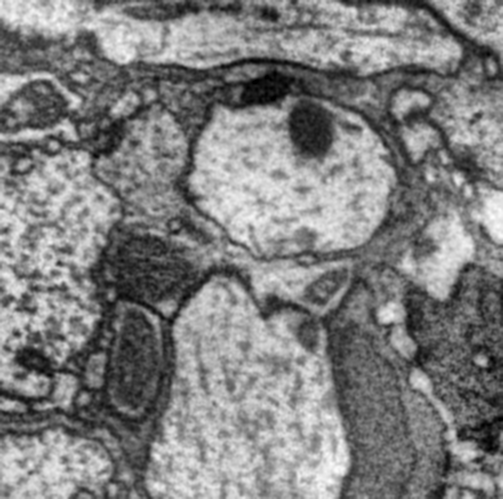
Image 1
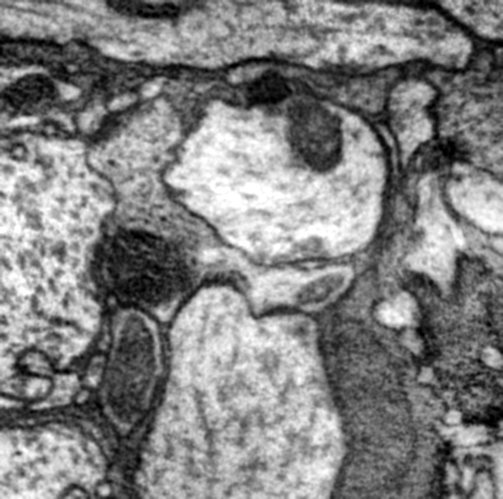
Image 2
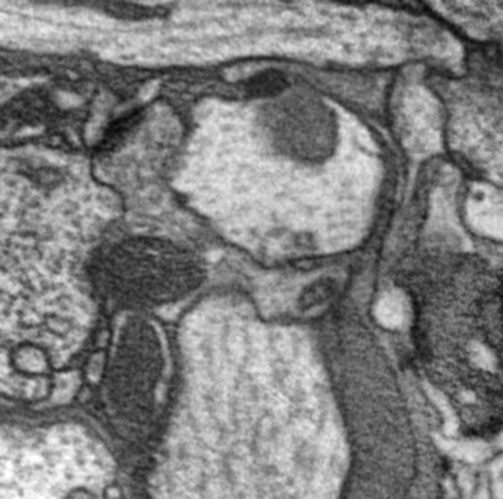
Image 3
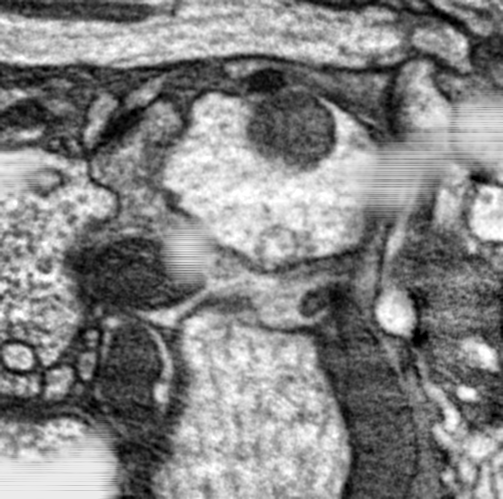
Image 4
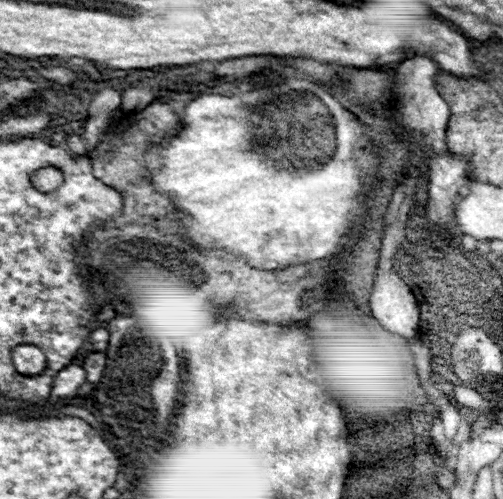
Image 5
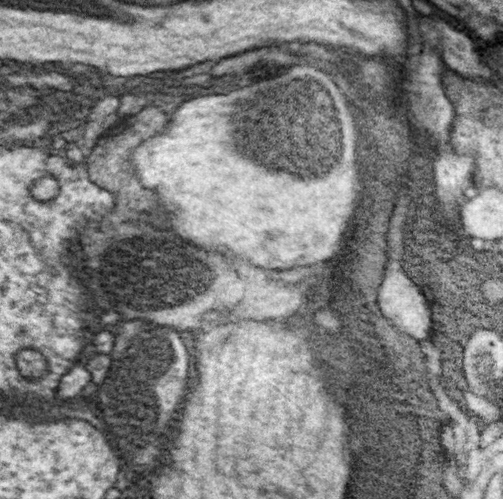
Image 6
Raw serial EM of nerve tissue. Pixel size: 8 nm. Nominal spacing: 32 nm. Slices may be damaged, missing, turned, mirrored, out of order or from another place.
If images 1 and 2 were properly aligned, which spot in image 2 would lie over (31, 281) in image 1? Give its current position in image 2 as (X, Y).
(37, 281)

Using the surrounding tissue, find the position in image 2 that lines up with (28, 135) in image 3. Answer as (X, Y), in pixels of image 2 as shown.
(23, 122)

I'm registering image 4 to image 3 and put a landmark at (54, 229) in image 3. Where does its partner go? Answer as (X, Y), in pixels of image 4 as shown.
(49, 229)

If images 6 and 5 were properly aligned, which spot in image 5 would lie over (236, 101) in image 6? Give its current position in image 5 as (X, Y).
(239, 105)

